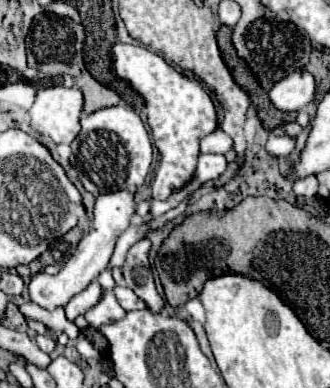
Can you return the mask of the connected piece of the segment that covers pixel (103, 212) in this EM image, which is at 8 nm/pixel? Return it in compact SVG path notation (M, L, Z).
M120 190L120 192L112 192L112 194L100 194L96 198L94 222L92 222L90 232L80 240L76 252L70 256L66 266L56 276L50 276L46 272L38 272L36 276L32 276L32 280L28 284L30 300L40 304L46 310L54 310L56 306L66 306L72 296L82 292L108 266L110 256L114 252L114 244L116 244L118 236L130 226L134 212L136 212L136 204L134 204L132 192Z

